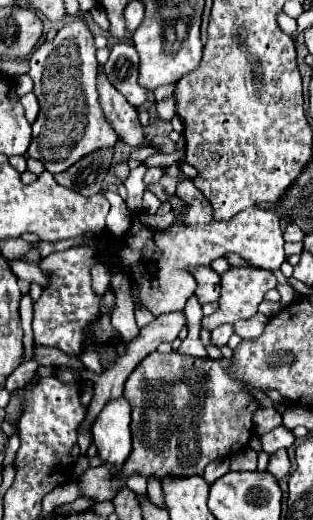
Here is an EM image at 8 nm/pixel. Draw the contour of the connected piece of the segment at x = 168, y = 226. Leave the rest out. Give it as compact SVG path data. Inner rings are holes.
M181 181L177 185L177 197L181 197L187 203L187 207L171 211L167 219L159 217L157 219L157 223L161 225L159 229L153 229L155 225L153 215L143 215L143 217L135 215L131 225L133 229L127 235L123 235L125 245L141 251L143 255L143 263L129 269L129 275L135 281L139 281L141 301L147 305L147 309L153 315L183 311L187 299L195 293L195 287L197 287L193 275L187 273L189 265L209 265L213 259L223 257L225 253L237 253L249 265L267 269L267 271L277 271L281 263L285 261L285 253L283 253L285 241L279 227L279 219L281 219L279 215L271 211L261 211L259 207L249 207L239 211L229 221L215 221L209 201L191 181ZM145 257L149 263L157 265L155 277L149 275Z

